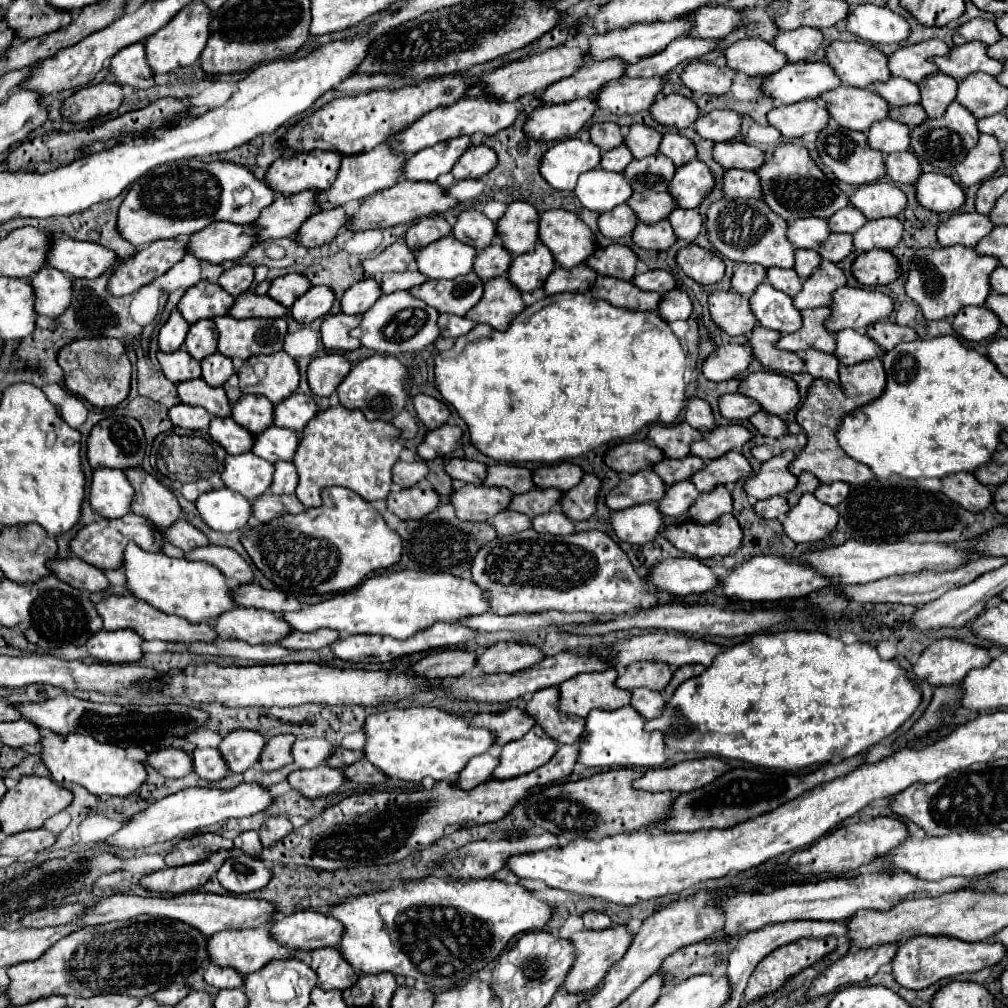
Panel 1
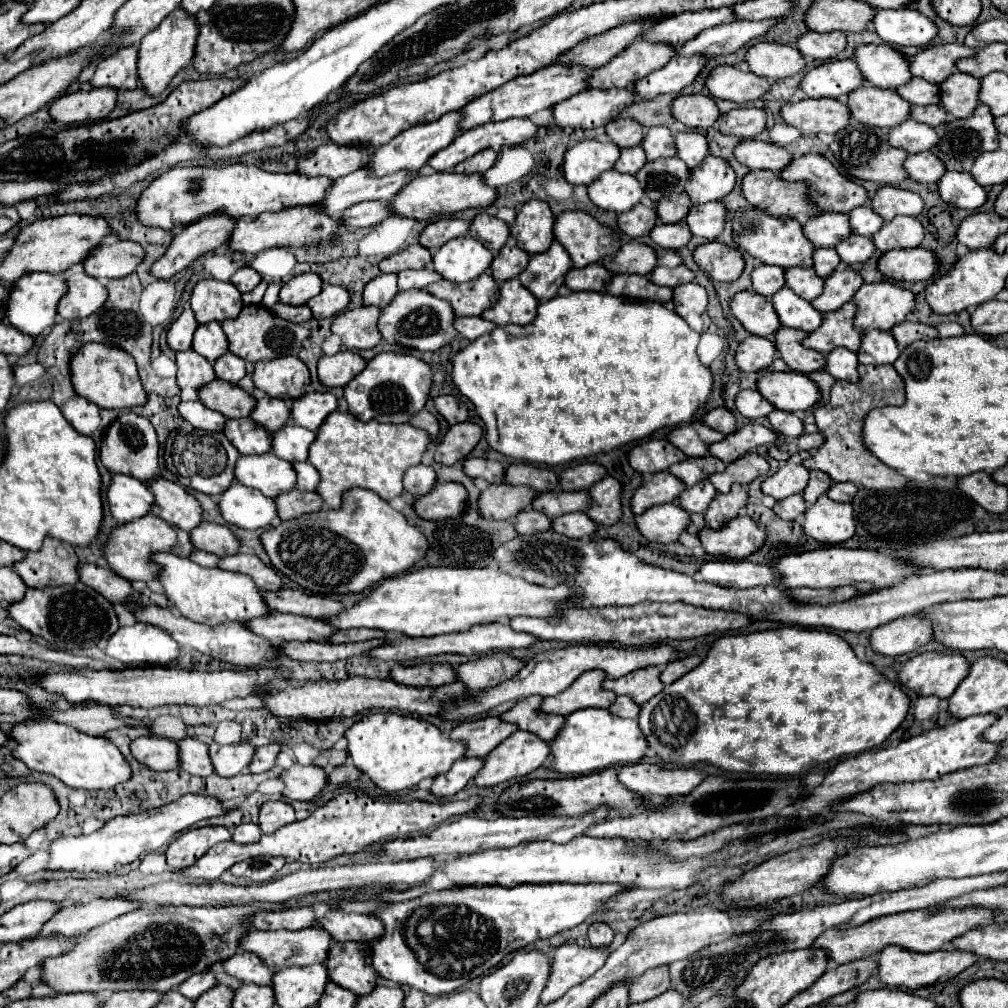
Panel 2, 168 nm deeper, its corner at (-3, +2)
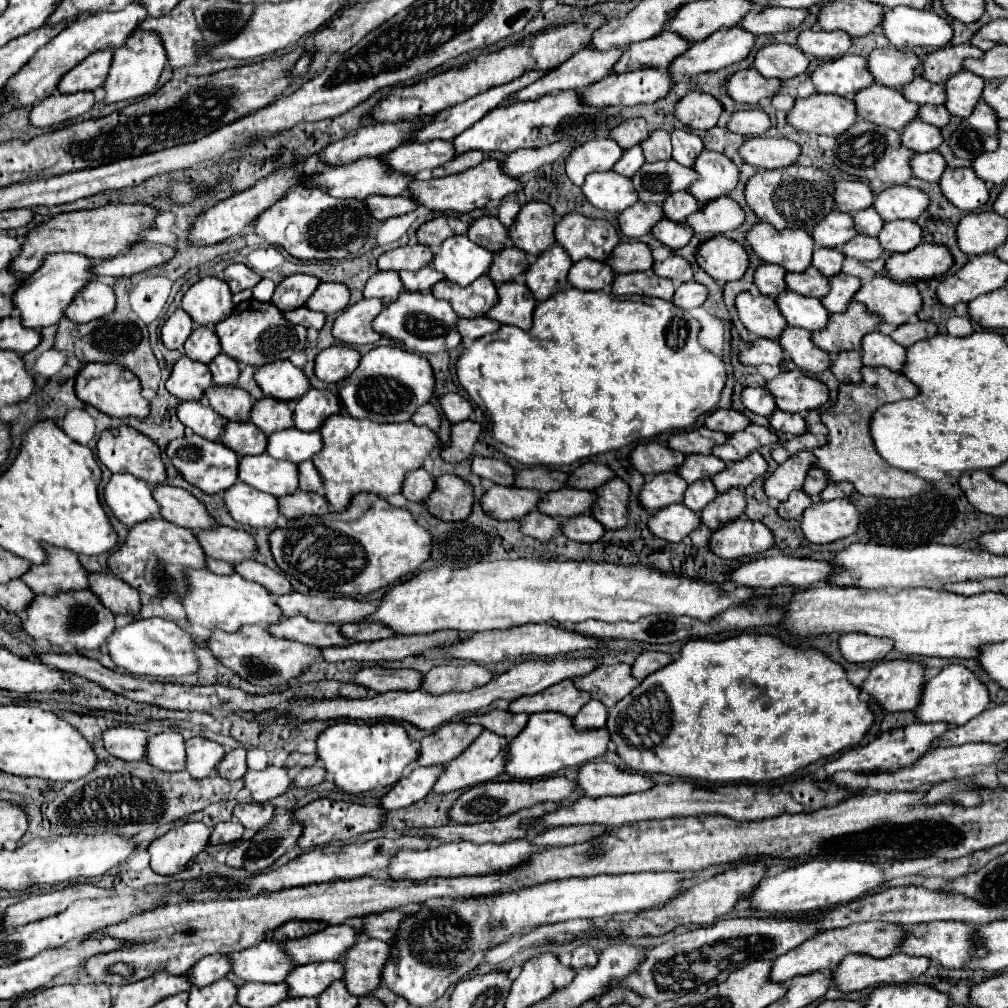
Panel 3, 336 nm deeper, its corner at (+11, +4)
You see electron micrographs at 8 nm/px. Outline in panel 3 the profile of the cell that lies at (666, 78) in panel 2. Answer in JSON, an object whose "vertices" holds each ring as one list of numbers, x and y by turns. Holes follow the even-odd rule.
{"vertices":[[721,28,709,40,701,40,689,48,689,52,677,56,667,72,673,76,697,76,701,72,711,72,725,68,733,62,743,60,753,48,755,36,745,32,743,28]]}

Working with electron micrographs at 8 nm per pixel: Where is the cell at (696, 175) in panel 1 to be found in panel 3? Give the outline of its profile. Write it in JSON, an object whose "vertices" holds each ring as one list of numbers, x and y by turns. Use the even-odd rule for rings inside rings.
{"vertices":[[703,150,699,154,693,170,699,174,699,178,687,188,687,192,693,192,699,204,727,196,739,178,737,166,727,156,709,150]]}

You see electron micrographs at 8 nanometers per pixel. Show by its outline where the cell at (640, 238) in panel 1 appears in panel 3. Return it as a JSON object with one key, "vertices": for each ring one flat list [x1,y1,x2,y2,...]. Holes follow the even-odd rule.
{"vertices":[[661,218,661,222,655,224,655,228,653,228,651,234,661,244,669,246,671,250,679,250,679,248,683,248,691,240,693,230,685,222,671,222,667,218]]}

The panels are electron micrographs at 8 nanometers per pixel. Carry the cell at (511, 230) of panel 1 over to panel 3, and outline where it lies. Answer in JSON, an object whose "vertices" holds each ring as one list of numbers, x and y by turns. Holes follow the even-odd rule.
{"vertices":[[527,202,509,228,509,238,519,250,539,256,555,242,553,228,553,208,545,202]]}

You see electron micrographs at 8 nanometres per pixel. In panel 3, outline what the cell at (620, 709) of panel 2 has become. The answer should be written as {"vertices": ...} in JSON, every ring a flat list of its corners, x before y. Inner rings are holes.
{"vertices":[[591,700,573,718,573,724,577,728,603,728,605,720,607,720,605,704,601,704,599,700]]}

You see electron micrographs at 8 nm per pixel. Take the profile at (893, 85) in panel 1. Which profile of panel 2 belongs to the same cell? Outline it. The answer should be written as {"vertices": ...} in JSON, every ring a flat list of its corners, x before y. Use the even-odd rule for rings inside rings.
{"vertices":[[913,78,909,84,897,88,897,92,915,106,927,106,927,104,939,104,941,102,941,90,939,86,925,82,923,78]]}

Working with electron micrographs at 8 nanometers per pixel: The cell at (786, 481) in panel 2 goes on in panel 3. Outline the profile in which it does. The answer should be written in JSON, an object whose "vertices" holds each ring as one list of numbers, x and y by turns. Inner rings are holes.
{"vertices":[[807,450,797,452,797,456,789,456,789,460,779,464,777,470,763,480,763,492,769,498,785,500,793,490,801,490,805,474,813,466,813,462,815,456]]}

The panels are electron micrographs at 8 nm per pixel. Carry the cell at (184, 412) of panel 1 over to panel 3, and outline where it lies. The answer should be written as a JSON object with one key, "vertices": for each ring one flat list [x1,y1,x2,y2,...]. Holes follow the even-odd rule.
{"vertices":[[201,400,179,402,177,416,187,428,191,428,195,434,199,434,207,440,219,440,219,434,223,432,225,424,227,424,227,420,223,416,219,416,209,404,201,402]]}

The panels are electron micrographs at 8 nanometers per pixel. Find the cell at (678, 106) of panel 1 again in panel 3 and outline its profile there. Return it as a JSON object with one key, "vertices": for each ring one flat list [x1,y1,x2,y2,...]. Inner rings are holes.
{"vertices":[[689,92,677,104,673,116,693,130,709,130,717,124,723,108,711,96,703,92]]}

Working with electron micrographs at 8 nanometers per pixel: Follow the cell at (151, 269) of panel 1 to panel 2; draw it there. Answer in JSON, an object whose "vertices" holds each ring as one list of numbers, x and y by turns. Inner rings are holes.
{"vertices":[[211,214,211,216,201,218,199,222,193,222,193,224,185,226,185,228,181,228,181,230,175,234,175,238,173,238,169,250,165,252,165,256,153,264,153,268,151,268,153,276,157,276,157,278,173,278,173,276,179,274,181,270,189,268,199,256,203,256,203,254,207,254,207,252,213,252,213,250,217,250,219,246,227,244,229,238,231,238,231,234,233,234,235,222,237,222,237,220,231,218,231,216,227,216,227,214]]}

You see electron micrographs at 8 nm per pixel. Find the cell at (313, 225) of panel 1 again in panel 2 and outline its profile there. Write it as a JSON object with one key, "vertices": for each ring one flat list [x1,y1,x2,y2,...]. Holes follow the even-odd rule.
{"vertices":[[369,200,369,202,359,202,359,204,351,206,349,210,345,210,343,212,343,222,347,222,347,226,369,228,369,226,375,226,375,224,383,222,389,216,393,216,393,210,391,210,389,204]]}

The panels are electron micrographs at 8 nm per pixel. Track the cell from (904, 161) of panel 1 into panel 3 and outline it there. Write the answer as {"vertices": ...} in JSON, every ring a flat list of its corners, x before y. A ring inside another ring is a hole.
{"vertices":[[927,152,927,154,915,154,911,158,911,170,917,178,925,182,939,182,943,170,945,170,945,160,939,152]]}

